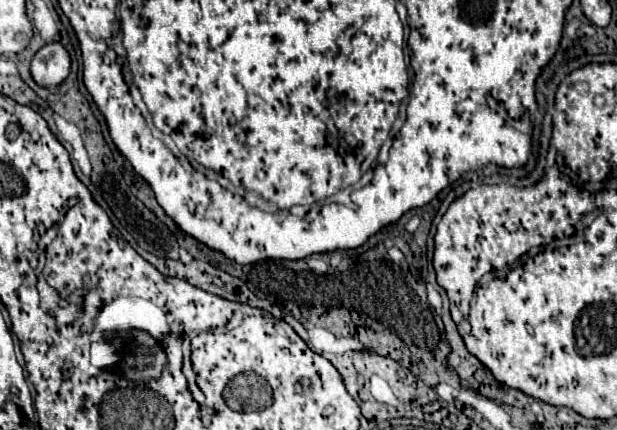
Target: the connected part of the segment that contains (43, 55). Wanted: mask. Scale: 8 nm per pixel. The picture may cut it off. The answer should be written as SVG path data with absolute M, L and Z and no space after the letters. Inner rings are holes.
M62 43L44 45L32 59L32 77L42 87L60 85L70 73L70 55Z

